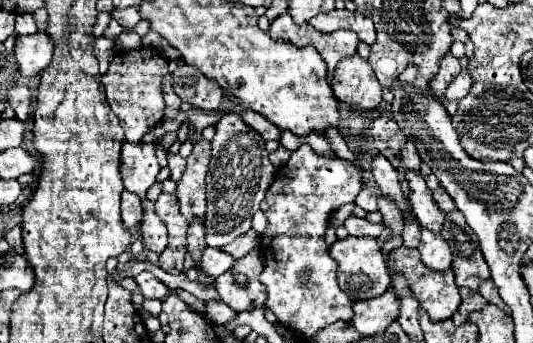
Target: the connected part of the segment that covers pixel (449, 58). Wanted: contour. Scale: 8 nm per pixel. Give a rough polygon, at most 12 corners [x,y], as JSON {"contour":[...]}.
{"contour":[[446,53],[430,81],[432,93],[446,103],[444,89],[460,73],[460,61]]}

